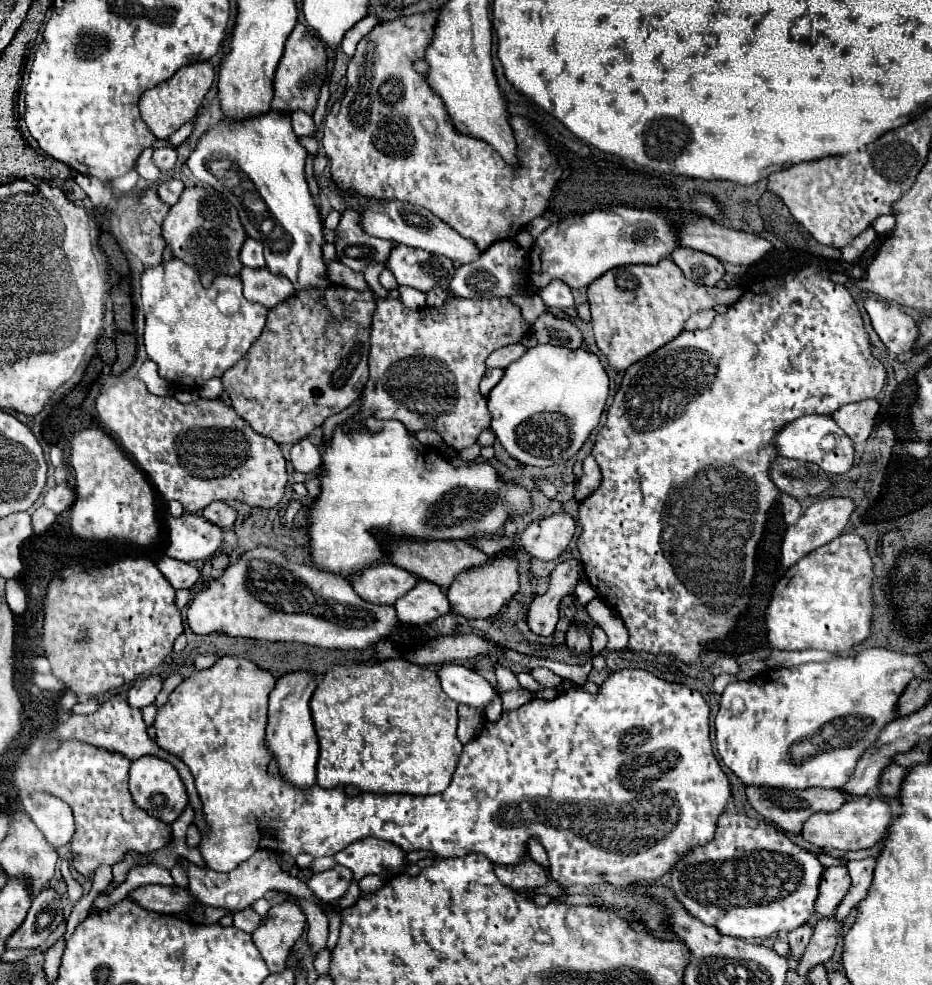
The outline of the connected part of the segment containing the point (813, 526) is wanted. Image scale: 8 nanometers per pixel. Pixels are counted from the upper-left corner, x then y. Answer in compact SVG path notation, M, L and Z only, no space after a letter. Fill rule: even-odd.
M826 498L826 500L814 502L800 516L800 520L786 530L784 542L782 542L782 566L790 568L802 556L806 556L808 552L812 552L814 548L820 548L822 544L834 540L844 530L844 526L848 524L848 518L850 518L852 512L854 512L854 500L852 498Z

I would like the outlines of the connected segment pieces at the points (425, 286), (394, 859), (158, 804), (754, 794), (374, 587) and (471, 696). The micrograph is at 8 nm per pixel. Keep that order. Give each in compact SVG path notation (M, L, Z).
M404 244L394 246L386 268L396 276L400 286L410 286L420 292L428 292L434 286L450 292L450 280L456 270L446 256L420 248L406 248Z
M364 838L360 842L350 844L342 852L334 854L334 860L354 872L354 882L350 890L334 906L334 910L344 910L352 900L360 896L358 880L368 874L386 874L405 864L406 853L398 846L378 840L378 838Z
M142 756L132 762L132 766L130 766L130 794L142 810L146 810L152 818L156 818L164 824L172 824L182 814L182 810L188 802L184 782L180 780L176 768L156 756L146 756L146 758Z
M748 786L746 796L750 806L760 812L770 824L786 830L786 832L800 832L802 822L806 822L816 812L834 812L848 802L848 794L842 790L826 790L826 788L810 788L810 790L782 790L770 786Z
M378 564L366 568L350 582L364 600L370 600L374 604L394 604L394 600L410 592L418 580L420 578L416 578L412 572L406 572L404 568L398 568L394 564Z
M444 664L438 678L442 682L442 690L458 704L486 708L486 704L498 696L494 686L484 676L460 664Z

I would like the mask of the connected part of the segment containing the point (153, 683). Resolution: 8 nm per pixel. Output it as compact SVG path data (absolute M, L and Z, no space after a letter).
M160 676L140 678L140 680L136 680L136 684L134 684L134 686L130 688L130 692L128 692L128 704L130 704L132 708L142 710L144 706L148 706L148 704L154 702L156 694L160 692L160 688L162 688Z

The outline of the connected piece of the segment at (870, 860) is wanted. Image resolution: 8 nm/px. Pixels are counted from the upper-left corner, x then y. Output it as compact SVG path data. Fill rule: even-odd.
M868 856L864 860L848 862L848 870L850 870L850 876L852 876L852 888L836 910L838 920L844 920L850 914L850 910L866 896L866 892L870 888L870 882L872 882L874 866L876 866L876 856Z

